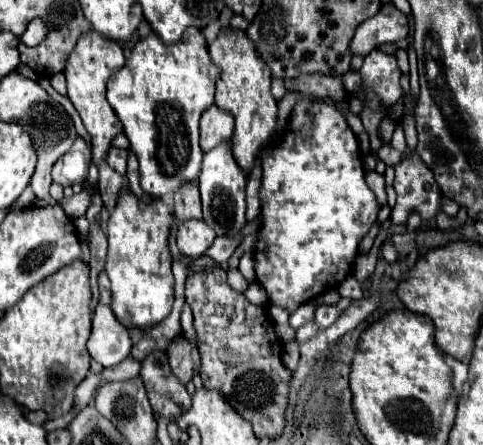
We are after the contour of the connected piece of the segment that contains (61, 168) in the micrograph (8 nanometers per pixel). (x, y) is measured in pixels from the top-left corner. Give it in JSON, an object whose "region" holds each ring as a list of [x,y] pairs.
{"region":[[[77,137],[73,147],[54,163],[51,169],[53,182],[63,187],[83,184],[87,178],[89,161],[91,145],[83,137]]]}

